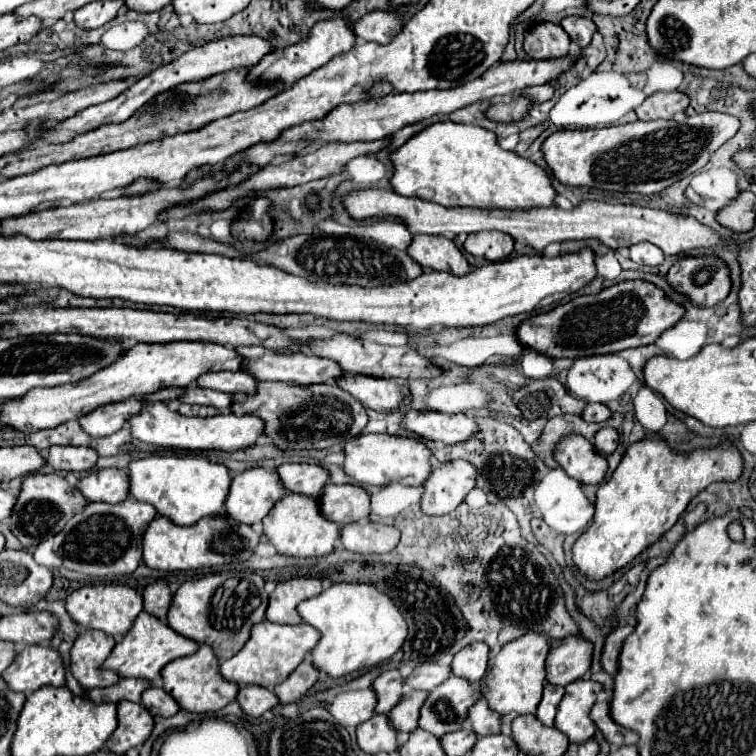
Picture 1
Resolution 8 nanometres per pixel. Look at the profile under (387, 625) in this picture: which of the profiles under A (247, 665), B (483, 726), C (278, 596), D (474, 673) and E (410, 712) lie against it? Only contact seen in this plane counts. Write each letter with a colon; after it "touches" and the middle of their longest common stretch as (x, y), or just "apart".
A: touches (317, 635)
B: apart
C: touches (303, 600)
D: apart
E: apart

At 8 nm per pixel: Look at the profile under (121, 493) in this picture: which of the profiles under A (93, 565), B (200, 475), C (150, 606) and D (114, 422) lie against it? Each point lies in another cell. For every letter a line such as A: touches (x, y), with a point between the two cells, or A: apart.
A: touches (108, 502)
B: touches (128, 482)
C: apart
D: apart

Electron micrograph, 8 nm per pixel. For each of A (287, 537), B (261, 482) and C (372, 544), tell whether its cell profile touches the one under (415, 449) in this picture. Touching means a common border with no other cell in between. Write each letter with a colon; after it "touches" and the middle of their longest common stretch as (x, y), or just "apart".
A: apart
B: apart
C: apart

